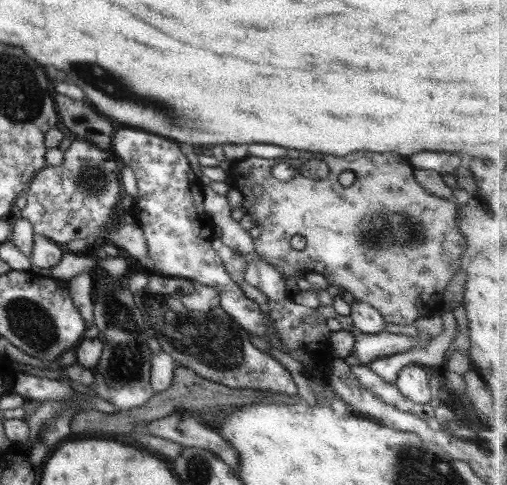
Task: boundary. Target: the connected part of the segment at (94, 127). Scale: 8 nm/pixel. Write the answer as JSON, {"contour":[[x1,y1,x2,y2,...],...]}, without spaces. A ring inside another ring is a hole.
{"contour":[[54,93,53,103,56,116,67,132,101,150,111,148,113,126,107,120,103,120,100,114,95,114,86,100,72,99]]}

